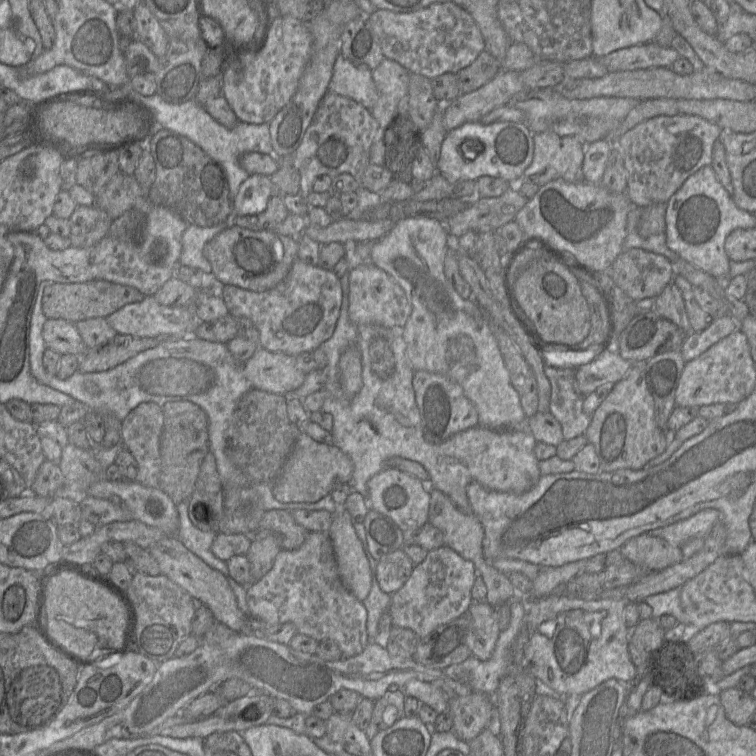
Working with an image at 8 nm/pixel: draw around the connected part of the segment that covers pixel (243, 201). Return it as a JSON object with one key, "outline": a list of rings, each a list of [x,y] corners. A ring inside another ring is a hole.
{"outline":[[[250,175],[239,187],[233,201],[233,215],[256,215],[266,209],[275,187],[269,176]]]}

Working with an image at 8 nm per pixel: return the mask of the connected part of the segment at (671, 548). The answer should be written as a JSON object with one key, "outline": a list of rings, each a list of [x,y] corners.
{"outline":[[[647,533],[628,540],[620,552],[624,558],[648,571],[663,570],[684,560],[680,547]]]}

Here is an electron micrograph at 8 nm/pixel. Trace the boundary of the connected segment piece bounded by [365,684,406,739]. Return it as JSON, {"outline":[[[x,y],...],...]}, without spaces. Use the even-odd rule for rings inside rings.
{"outline":[[[391,684],[385,694],[374,701],[371,719],[365,729],[370,739],[404,716],[405,696],[403,689]]]}

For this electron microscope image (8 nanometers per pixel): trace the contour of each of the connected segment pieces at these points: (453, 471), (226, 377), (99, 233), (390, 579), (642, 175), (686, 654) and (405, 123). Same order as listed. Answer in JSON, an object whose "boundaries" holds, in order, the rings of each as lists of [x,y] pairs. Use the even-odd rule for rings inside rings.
{"boundaries":[[[[350,268],[340,278],[342,305],[335,330],[333,335],[323,342],[319,348],[324,351],[327,357],[327,365],[325,368],[327,381],[323,389],[330,392],[330,397],[324,401],[321,410],[331,414],[333,417],[333,428],[331,431],[332,444],[348,455],[354,463],[354,472],[350,481],[353,491],[361,493],[367,499],[369,494],[369,480],[377,473],[387,468],[392,468],[388,467],[387,460],[393,457],[401,457],[423,465],[429,474],[428,486],[442,491],[460,510],[470,513],[472,512],[472,508],[467,496],[467,486],[471,482],[477,482],[490,490],[521,494],[532,489],[538,483],[541,475],[567,473],[575,470],[572,460],[562,460],[557,455],[543,461],[537,460],[534,455],[534,446],[537,441],[529,431],[527,419],[513,427],[506,427],[506,429],[492,429],[477,425],[456,433],[440,444],[427,442],[424,438],[422,419],[415,400],[415,391],[413,388],[415,371],[406,356],[406,343],[402,337],[402,331],[401,329],[389,329],[378,325],[354,324],[350,321],[348,314],[349,270]],[[378,337],[384,338],[390,343],[395,359],[395,370],[387,379],[379,378],[371,368],[369,348],[371,342]],[[350,346],[355,346],[359,349],[362,362],[363,385],[360,392],[353,398],[348,398],[343,395],[339,383],[339,360],[341,355]]],[[[43,281],[37,296],[30,320],[29,329],[29,363],[32,376],[41,384],[71,396],[83,403],[92,411],[111,414],[122,421],[127,414],[143,402],[155,402],[159,406],[167,402],[186,400],[201,407],[208,417],[209,451],[213,453],[217,470],[221,478],[224,497],[226,489],[238,489],[252,486],[259,495],[263,509],[269,510],[326,510],[335,514],[341,506],[333,500],[331,494],[313,503],[283,503],[278,501],[270,483],[252,483],[247,475],[240,470],[226,454],[225,433],[233,412],[241,397],[253,386],[245,377],[243,364],[240,364],[229,351],[226,343],[212,342],[188,336],[180,339],[165,339],[157,346],[141,351],[109,370],[83,373],[78,369],[66,379],[58,379],[46,372],[43,367],[43,353],[47,349],[42,337],[42,328],[47,318],[42,311],[44,288],[53,284]]],[[[78,205],[69,218],[71,246],[93,248],[110,229],[112,219],[96,205]]],[[[402,548],[385,554],[377,563],[377,580],[382,591],[392,595],[410,577],[414,563]]],[[[680,114],[659,115],[645,120],[624,133],[612,144],[621,152],[627,170],[626,194],[632,205],[646,207],[655,203],[667,204],[668,200],[683,185],[686,179],[700,168],[711,165],[713,145],[723,130],[699,116]]],[[[667,642],[657,650],[651,659],[652,684],[659,686],[672,699],[687,699],[704,693],[705,680],[699,675],[696,653],[689,644]]],[[[398,114],[384,129],[385,146],[384,166],[391,172],[394,181],[411,184],[413,181],[413,161],[422,145],[422,131],[413,123],[408,115]]]]}

